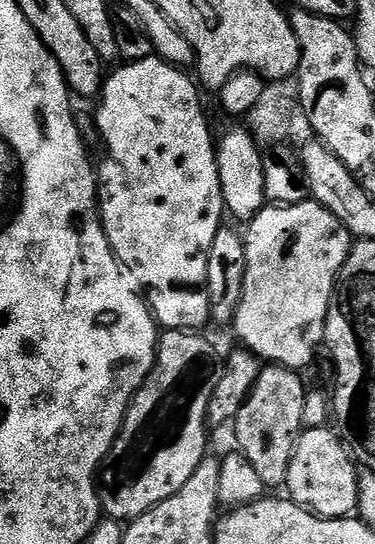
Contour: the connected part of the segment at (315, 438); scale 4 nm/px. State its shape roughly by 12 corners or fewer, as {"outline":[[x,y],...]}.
{"outline":[[329,426],[303,430],[284,484],[321,519],[358,511],[359,468]]}

